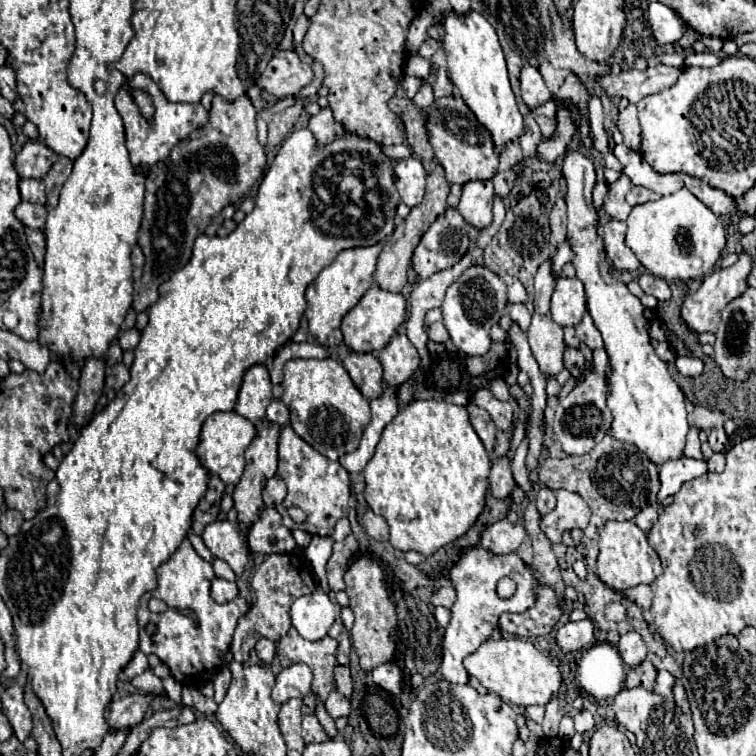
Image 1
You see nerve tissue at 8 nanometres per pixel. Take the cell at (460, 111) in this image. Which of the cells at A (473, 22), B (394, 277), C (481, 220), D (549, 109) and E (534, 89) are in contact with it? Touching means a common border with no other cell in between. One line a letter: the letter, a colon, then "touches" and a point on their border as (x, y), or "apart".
A: touches (480, 123)
B: touches (443, 172)
C: touches (476, 180)
D: apart
E: apart

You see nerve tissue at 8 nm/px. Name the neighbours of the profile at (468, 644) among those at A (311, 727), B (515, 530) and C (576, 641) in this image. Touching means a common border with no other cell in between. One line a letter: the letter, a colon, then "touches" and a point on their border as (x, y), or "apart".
A: apart
B: touches (495, 553)
C: apart

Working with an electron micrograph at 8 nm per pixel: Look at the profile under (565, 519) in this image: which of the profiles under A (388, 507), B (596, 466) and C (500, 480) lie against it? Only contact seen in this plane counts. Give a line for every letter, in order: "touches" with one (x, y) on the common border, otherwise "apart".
A: apart
B: touches (581, 498)
C: apart

